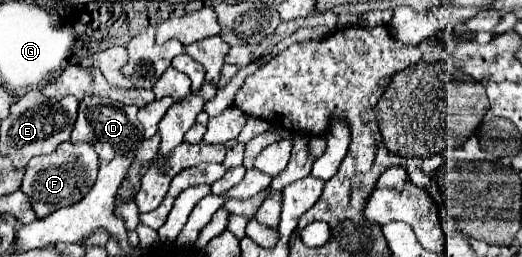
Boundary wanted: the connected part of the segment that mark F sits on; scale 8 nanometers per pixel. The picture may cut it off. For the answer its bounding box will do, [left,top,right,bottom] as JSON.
[22,142,98,218]

